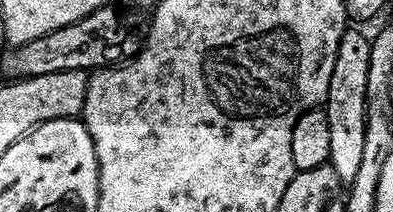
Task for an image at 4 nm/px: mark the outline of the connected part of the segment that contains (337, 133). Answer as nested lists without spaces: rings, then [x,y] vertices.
[[[357,27],[346,28],[339,39],[339,51],[335,55],[335,71],[331,71],[331,87],[324,103],[327,123],[331,134],[331,151],[328,164],[333,166],[341,183],[355,179],[359,163],[363,161],[365,142],[365,104],[367,103],[367,63],[369,62],[368,36],[364,37]]]

